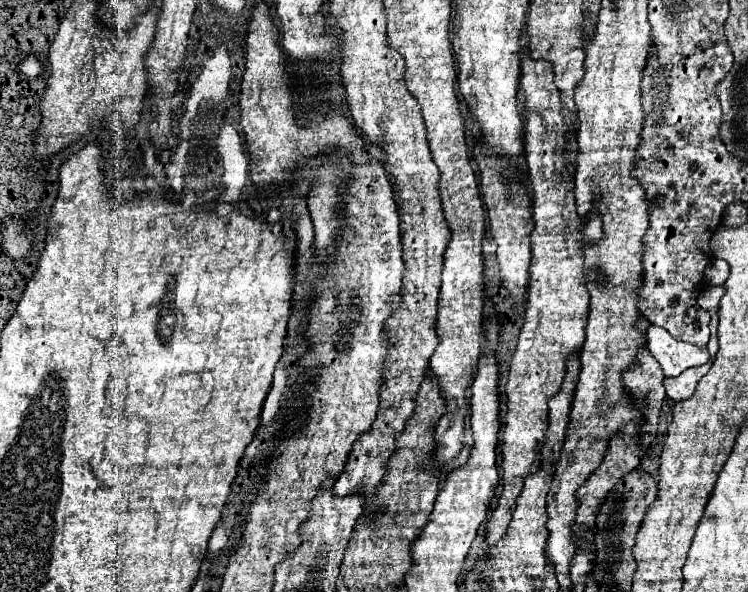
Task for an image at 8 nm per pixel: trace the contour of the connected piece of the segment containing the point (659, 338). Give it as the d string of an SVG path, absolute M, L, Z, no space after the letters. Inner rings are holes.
M650 325L648 329L648 349L660 363L666 377L676 377L690 367L710 361L706 347L682 343L670 337L668 331L664 331L658 325Z

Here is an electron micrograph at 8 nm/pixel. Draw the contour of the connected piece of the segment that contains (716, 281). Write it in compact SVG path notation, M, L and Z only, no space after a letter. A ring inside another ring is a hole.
M714 259L710 263L710 267L706 267L706 281L710 285L722 285L726 279L728 279L728 263L726 261L720 261L720 259Z

